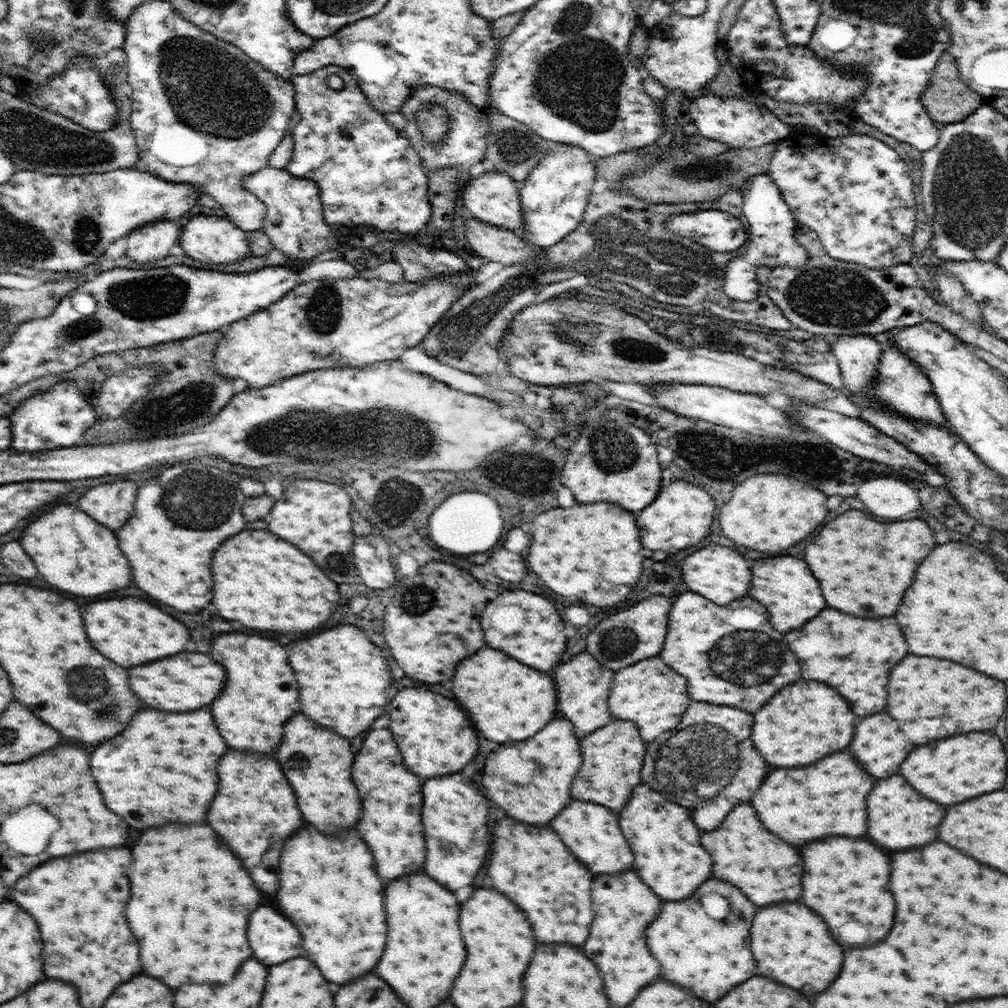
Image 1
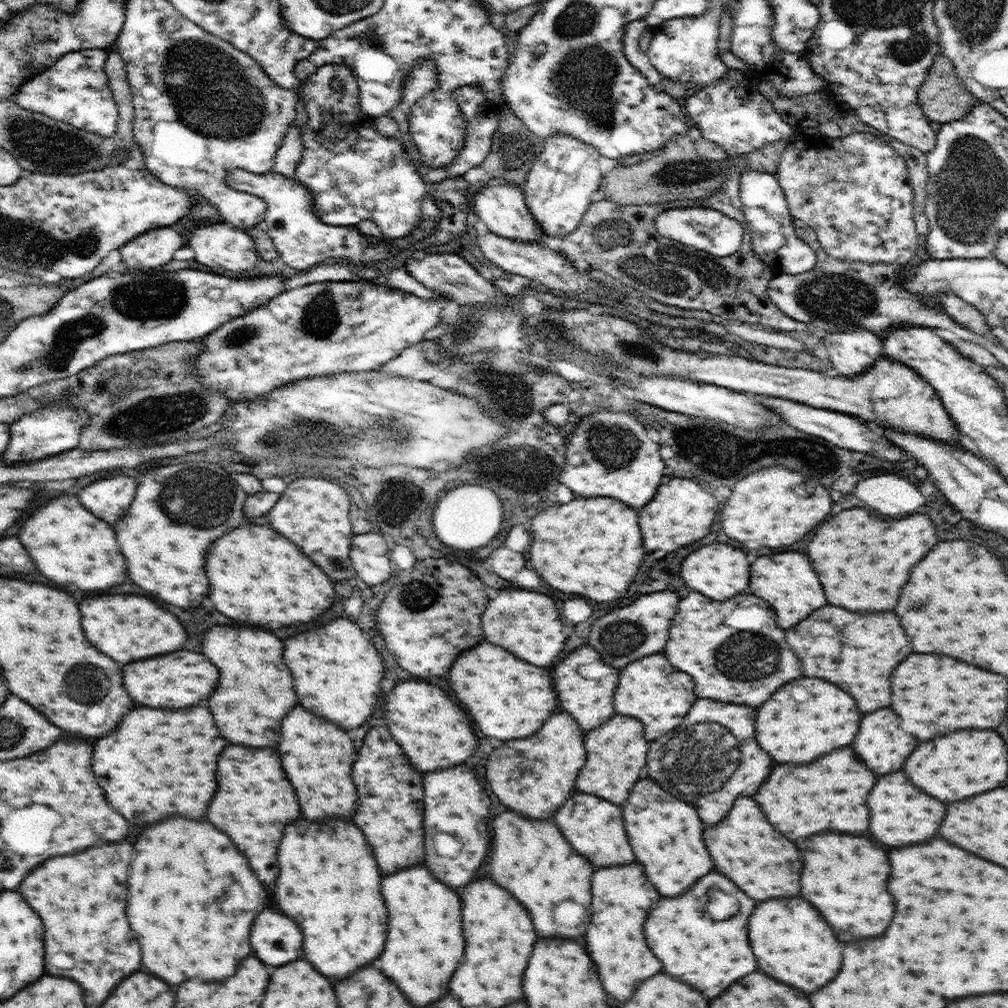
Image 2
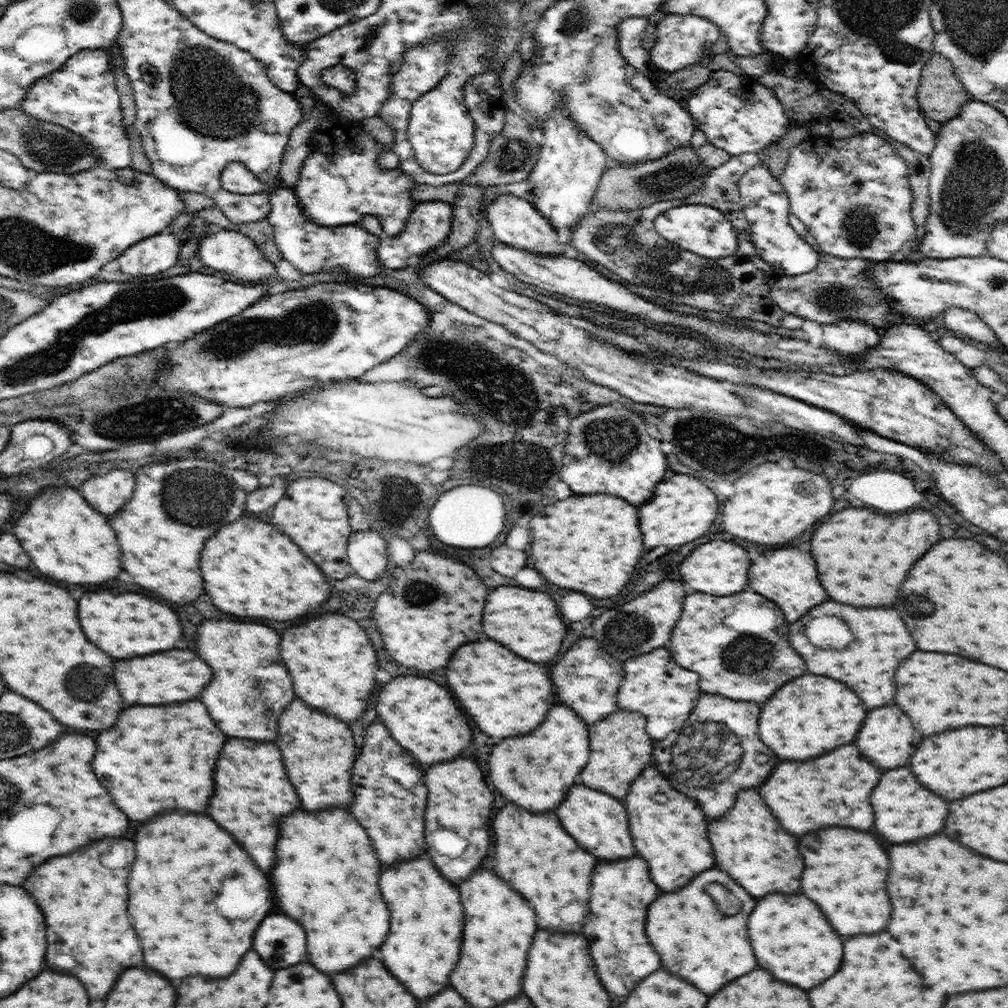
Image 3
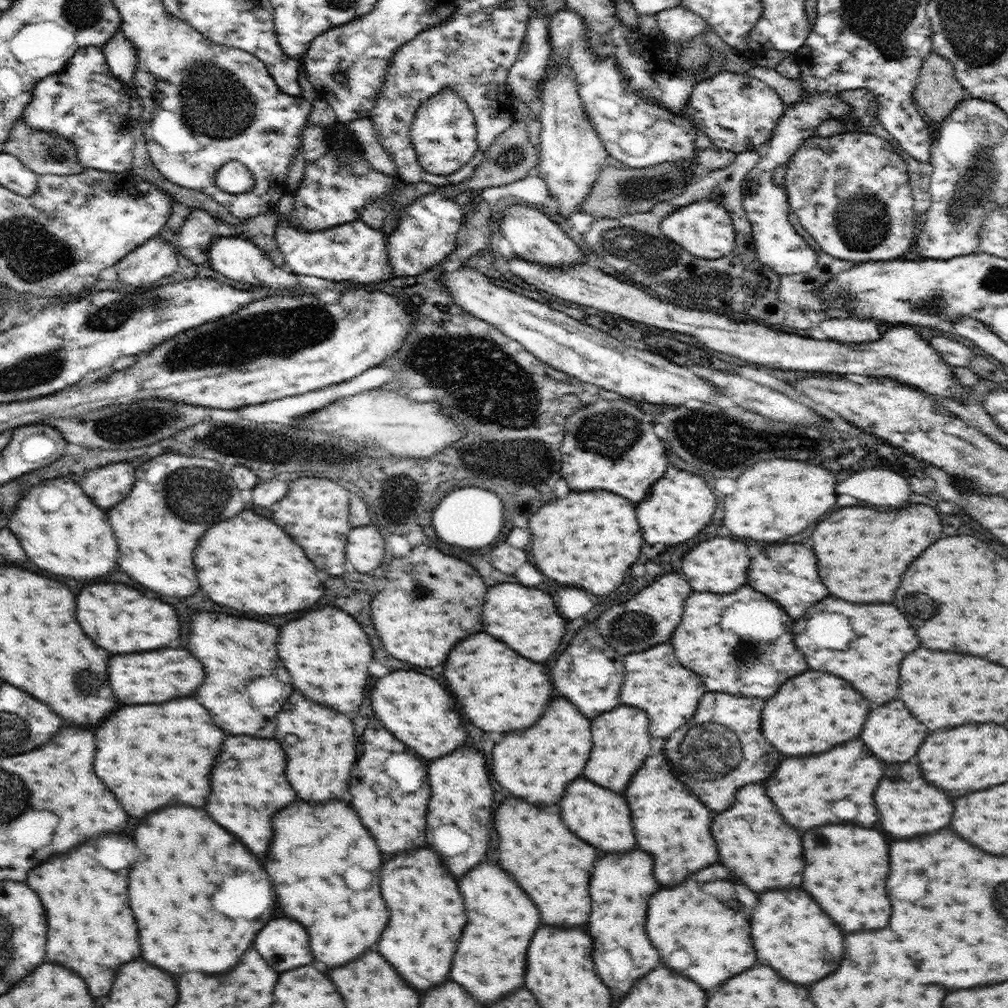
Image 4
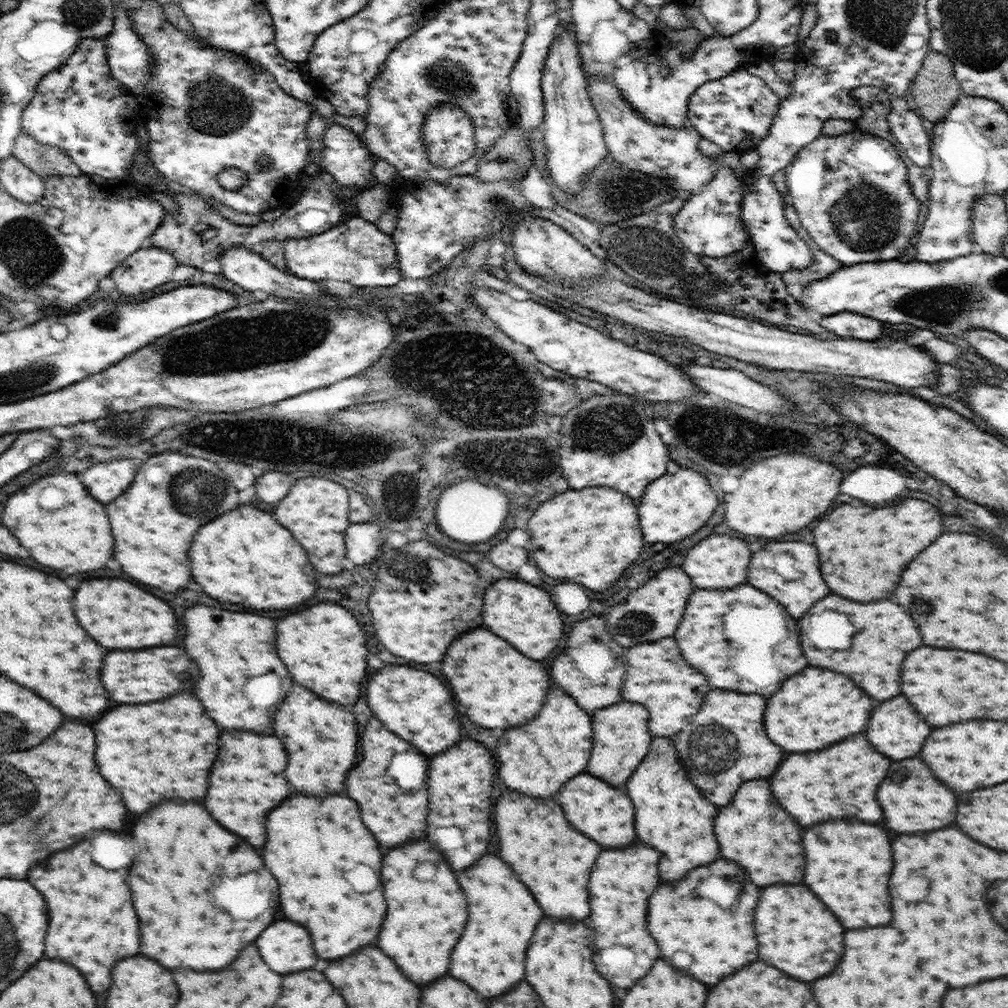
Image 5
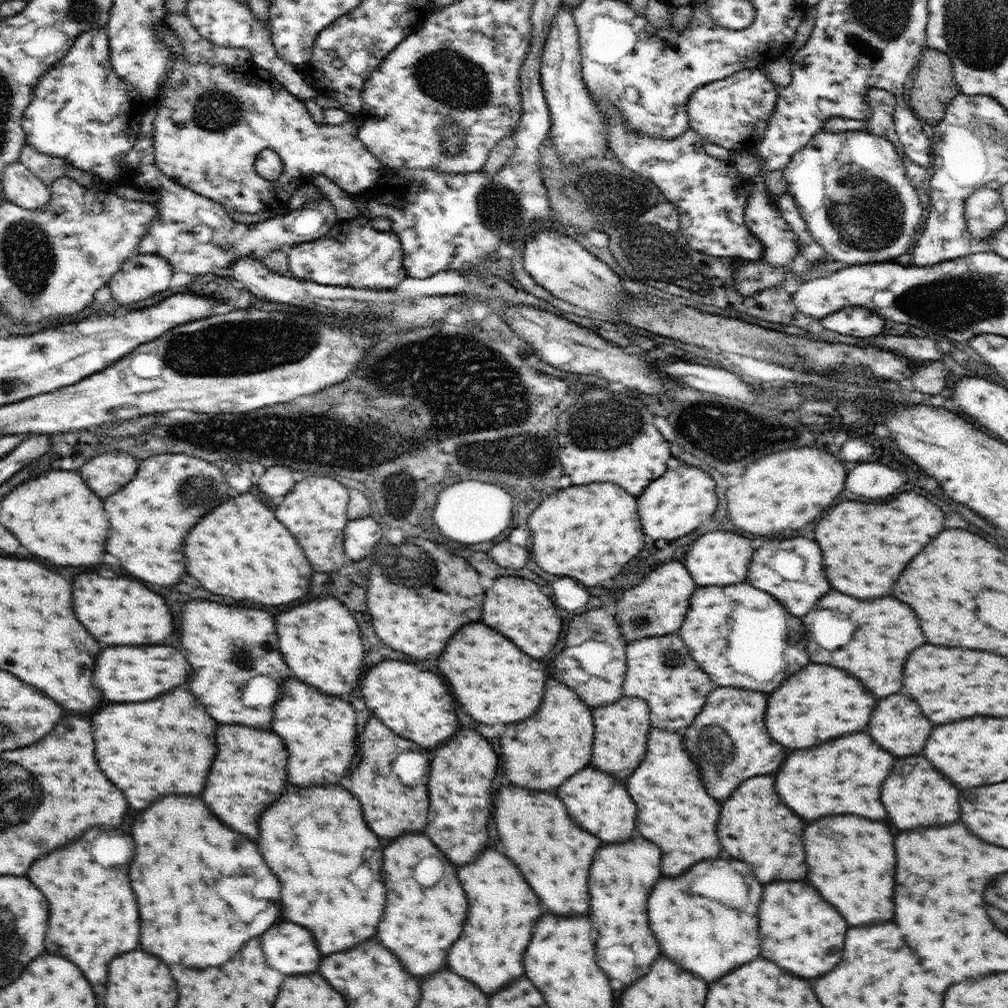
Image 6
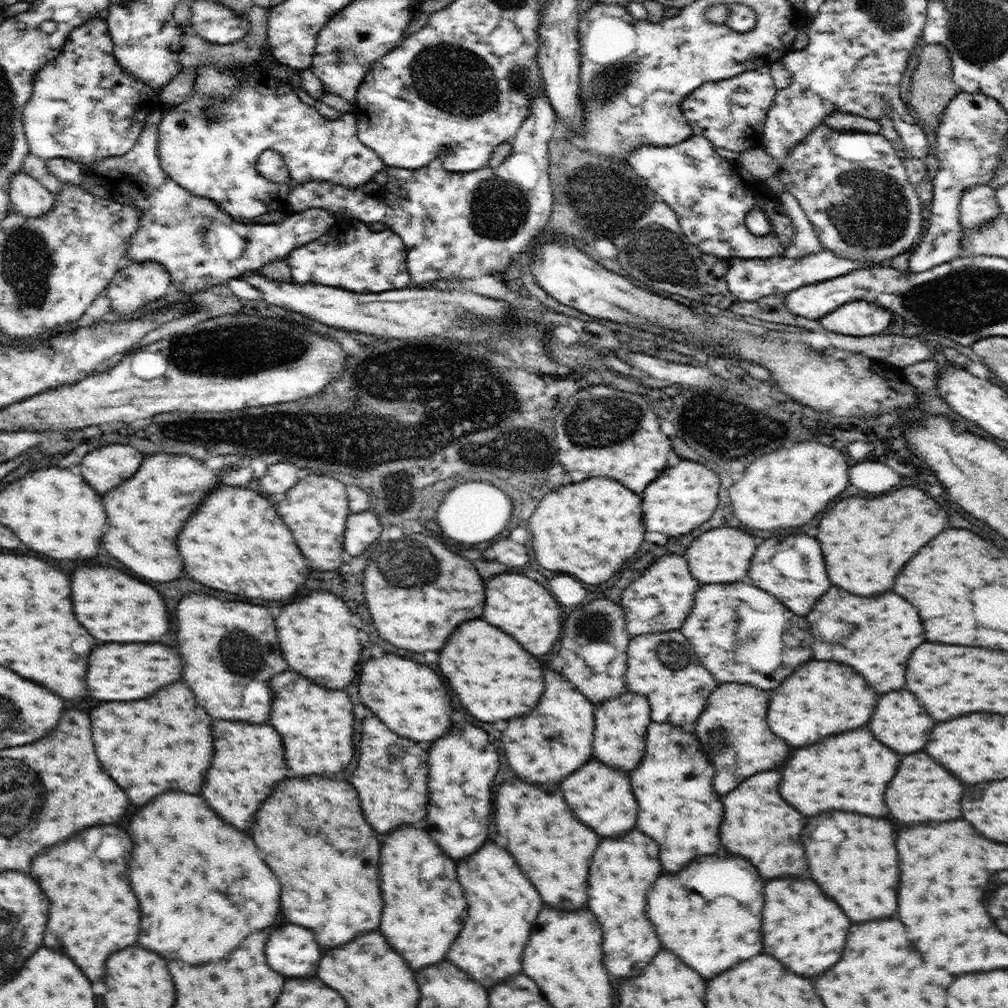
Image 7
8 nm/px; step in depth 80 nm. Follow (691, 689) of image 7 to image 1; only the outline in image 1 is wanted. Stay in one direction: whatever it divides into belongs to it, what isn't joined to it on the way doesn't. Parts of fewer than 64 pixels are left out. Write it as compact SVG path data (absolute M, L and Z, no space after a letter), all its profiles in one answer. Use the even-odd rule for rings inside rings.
M654 656L650 660L642 660L634 666L618 670L616 680L612 682L610 700L608 700L612 716L636 722L640 728L642 740L646 740L646 742L652 742L662 732L678 726L678 720L682 718L682 714L686 712L690 702L692 700L688 696L686 678L678 676L678 672L674 672L670 666L666 666L660 656Z

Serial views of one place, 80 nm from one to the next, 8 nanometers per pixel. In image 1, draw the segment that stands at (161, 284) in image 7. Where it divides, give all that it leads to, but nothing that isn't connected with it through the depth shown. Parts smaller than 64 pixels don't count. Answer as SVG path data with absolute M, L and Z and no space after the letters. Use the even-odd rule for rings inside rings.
M172 220L143 224L128 235L125 254L134 262L162 260L172 246L180 244L181 231L179 223Z

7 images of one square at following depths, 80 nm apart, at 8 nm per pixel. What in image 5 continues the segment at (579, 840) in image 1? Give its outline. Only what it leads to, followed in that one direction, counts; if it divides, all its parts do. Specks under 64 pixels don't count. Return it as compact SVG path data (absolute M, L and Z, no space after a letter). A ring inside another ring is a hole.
M578 774L574 776L574 780L568 780L558 792L558 802L562 804L568 822L588 838L602 844L604 848L624 848L636 840L634 804L626 796L626 792L620 792L620 788L604 784L596 776ZM588 824L598 824L598 826L588 826Z

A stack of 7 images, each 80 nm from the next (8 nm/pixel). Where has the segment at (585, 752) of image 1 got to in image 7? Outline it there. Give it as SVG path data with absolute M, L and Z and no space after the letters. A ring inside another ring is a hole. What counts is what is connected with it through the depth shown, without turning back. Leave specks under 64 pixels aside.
M622 694L614 700L605 700L596 706L596 732L594 732L594 758L620 768L634 770L645 753L646 728L650 724L650 704L646 696Z

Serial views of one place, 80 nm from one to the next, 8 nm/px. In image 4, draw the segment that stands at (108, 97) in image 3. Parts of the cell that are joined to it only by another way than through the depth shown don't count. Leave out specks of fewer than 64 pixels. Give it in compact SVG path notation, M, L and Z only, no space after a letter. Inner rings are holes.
M86 46L80 48L61 71L38 80L22 117L28 126L36 130L59 134L69 140L75 146L83 168L95 168L104 172L124 172L133 167L135 140L131 133L133 122L129 115L130 109L130 97L123 88L123 82L110 72L102 48Z

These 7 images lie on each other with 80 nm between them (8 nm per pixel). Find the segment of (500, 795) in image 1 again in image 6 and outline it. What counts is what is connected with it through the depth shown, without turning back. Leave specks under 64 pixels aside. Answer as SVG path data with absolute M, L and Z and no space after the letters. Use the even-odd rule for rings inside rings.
M550 678L538 712L534 712L530 720L508 724L506 734L502 736L500 756L510 782L532 790L550 790L560 786L590 762L594 732L592 710L572 688L566 688L566 684Z

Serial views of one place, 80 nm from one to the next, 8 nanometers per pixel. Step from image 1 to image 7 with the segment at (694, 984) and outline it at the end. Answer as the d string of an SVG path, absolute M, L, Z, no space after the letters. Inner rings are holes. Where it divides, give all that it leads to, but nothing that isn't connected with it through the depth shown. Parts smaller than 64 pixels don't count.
M742 856L716 858L714 862L690 864L686 870L676 874L664 874L656 880L648 894L648 918L662 940L662 946L672 950L690 968L700 972L704 978L722 974L724 970L740 964L742 960L754 958L762 952L762 908L764 908L764 884L756 868Z

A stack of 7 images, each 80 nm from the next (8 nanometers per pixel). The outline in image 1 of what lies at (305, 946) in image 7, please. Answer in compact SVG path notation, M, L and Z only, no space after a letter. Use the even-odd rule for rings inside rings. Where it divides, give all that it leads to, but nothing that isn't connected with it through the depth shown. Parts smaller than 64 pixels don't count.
M260 906L254 910L248 922L248 940L254 956L266 964L280 964L302 954L298 944L302 944L296 926L270 906Z

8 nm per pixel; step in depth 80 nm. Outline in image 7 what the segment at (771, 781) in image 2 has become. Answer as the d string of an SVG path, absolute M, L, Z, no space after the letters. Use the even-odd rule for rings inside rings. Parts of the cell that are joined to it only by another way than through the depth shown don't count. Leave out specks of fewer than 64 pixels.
M854 730L838 736L830 736L814 746L806 746L794 752L788 760L780 794L792 804L798 812L814 816L828 810L848 810L868 816L888 814L884 792L888 782L894 778L900 764L900 756L880 744L870 730ZM868 784L868 786L866 786Z

